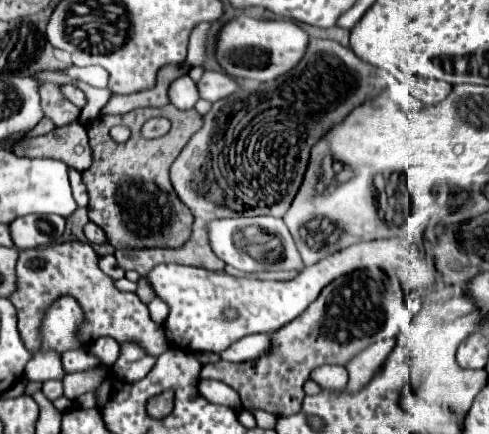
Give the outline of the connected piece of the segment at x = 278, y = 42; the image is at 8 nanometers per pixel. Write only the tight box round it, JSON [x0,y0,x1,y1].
[218,16,310,82]

